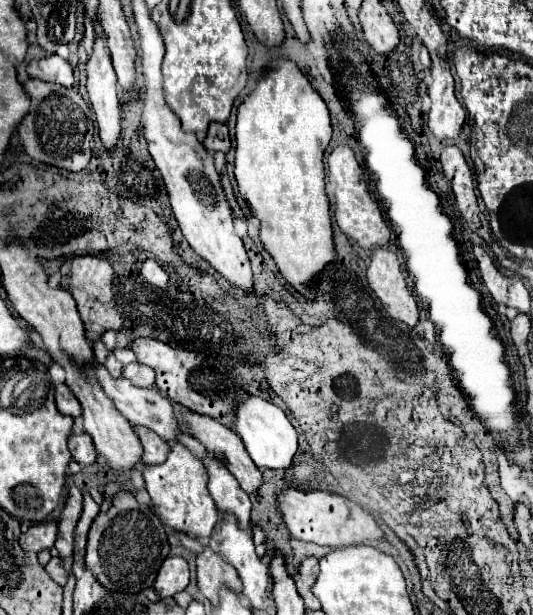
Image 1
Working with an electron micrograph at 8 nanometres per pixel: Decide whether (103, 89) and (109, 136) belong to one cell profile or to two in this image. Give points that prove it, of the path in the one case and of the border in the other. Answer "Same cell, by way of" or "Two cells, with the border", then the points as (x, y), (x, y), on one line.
Same cell, by way of (109, 119)

